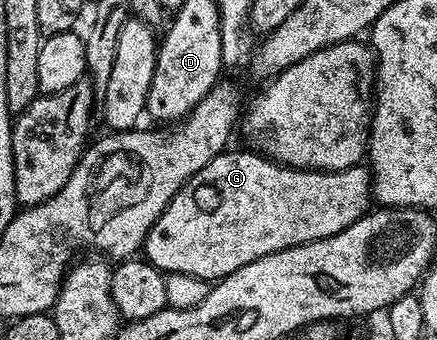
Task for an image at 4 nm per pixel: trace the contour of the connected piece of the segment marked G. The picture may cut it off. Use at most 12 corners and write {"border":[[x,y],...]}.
{"border":[[221,151],[142,255],[219,281],[369,214],[367,166]]}

